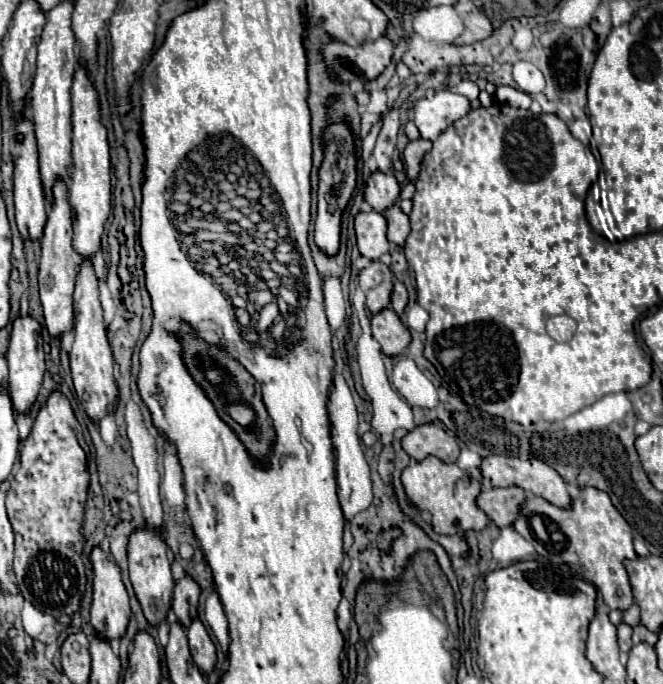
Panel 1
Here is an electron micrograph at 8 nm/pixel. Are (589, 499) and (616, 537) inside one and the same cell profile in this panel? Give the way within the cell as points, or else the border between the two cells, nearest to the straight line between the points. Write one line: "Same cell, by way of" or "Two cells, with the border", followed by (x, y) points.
Same cell, by way of (603, 517)

